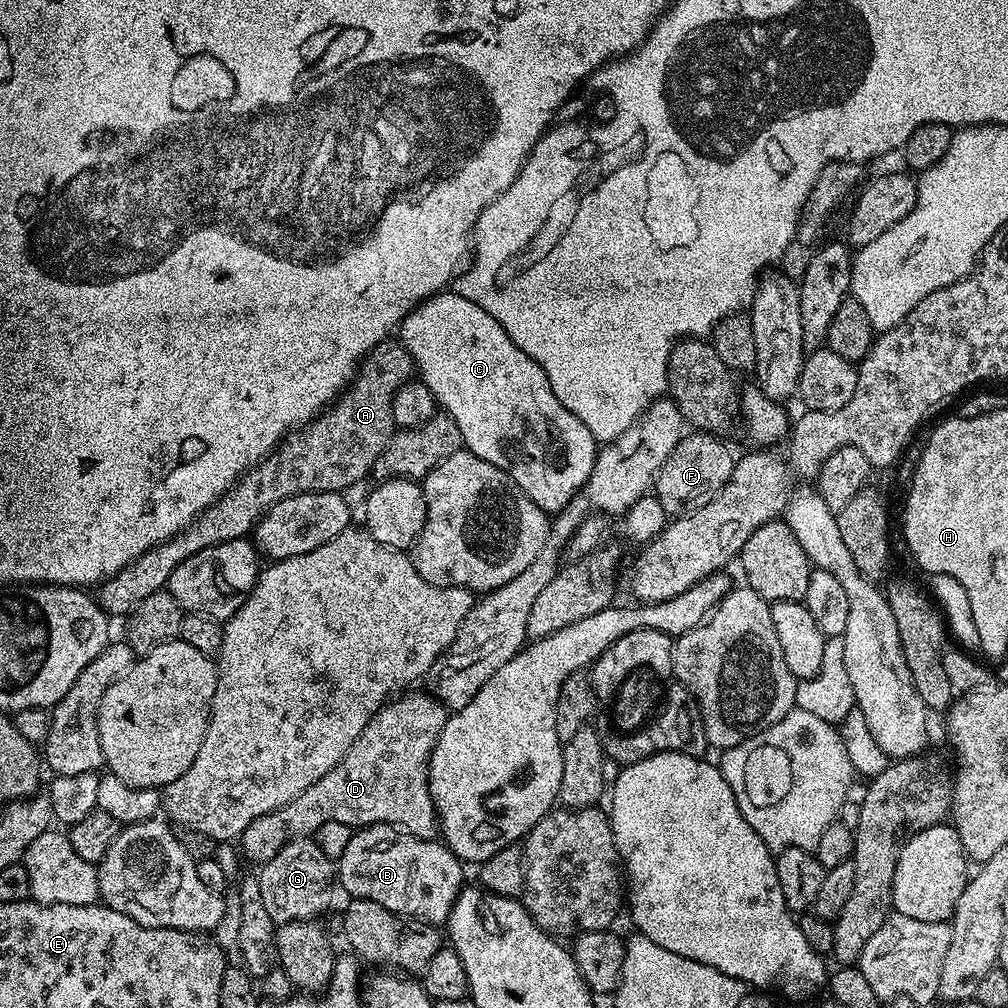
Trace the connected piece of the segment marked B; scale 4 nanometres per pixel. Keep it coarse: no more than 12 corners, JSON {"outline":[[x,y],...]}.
{"outline":[[391,824],[353,831],[349,897],[447,925],[462,861]]}

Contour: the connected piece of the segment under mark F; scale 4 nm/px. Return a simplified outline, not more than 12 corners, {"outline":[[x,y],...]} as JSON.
{"outline":[[692,430],[656,475],[670,518],[706,506],[734,455],[719,435]]}

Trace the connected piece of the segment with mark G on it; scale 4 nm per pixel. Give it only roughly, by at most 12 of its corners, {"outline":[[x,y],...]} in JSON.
{"outline":[[312,838],[259,869],[276,926],[328,908],[334,861]]}

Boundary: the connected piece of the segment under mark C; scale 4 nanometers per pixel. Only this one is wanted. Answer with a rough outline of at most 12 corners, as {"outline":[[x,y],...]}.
{"outline":[[437,292],[398,339],[467,451],[557,514],[594,434],[482,306]]}

